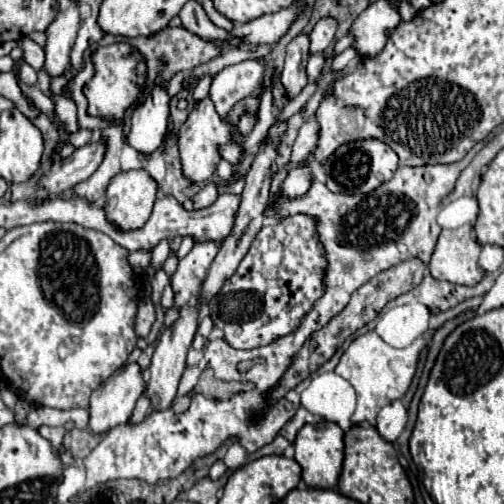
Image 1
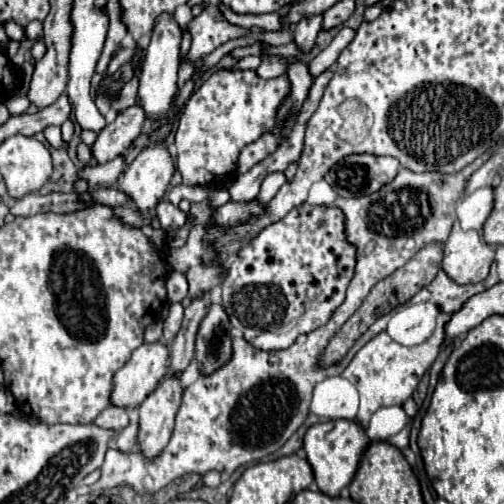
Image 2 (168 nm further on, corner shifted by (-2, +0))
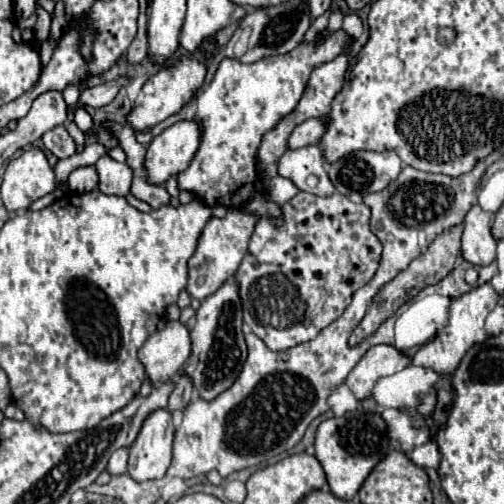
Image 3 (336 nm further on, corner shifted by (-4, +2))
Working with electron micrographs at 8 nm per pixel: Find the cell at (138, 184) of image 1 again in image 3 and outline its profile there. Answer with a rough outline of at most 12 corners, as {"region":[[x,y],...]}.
{"region":[[179,121],[145,155],[145,179],[163,185],[189,167],[199,125]]}

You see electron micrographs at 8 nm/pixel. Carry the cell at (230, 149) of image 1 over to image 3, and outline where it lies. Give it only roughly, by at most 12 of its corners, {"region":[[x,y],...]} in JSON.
{"region":[[323,117],[307,119],[289,137],[289,147],[315,145],[325,131]]}

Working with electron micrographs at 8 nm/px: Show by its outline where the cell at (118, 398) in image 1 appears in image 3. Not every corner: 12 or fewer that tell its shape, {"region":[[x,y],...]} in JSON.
{"region":[[167,321],[139,349],[145,377],[173,379],[191,355],[189,331]]}

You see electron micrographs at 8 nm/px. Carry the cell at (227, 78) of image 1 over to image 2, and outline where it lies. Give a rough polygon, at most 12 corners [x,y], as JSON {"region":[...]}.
{"region":[[269,55],[257,69],[259,77],[279,77],[287,59]]}

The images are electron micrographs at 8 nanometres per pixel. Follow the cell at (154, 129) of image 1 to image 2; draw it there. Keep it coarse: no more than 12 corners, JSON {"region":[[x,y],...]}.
{"region":[[155,21],[139,77],[141,107],[165,117],[177,93],[183,29]]}

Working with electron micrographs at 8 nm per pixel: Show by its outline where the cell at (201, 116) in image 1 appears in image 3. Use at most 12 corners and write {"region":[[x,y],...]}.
{"region":[[347,35],[249,65],[223,59],[197,97],[201,143],[177,175],[209,207],[279,221],[261,137]]}

